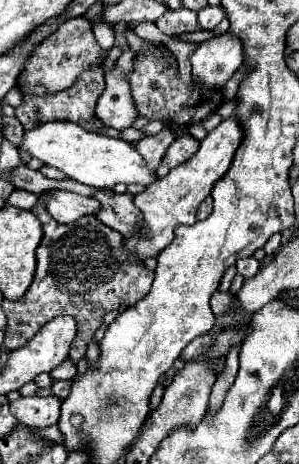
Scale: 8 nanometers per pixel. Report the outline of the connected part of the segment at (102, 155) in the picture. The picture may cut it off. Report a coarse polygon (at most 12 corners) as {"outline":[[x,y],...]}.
{"outline":[[75,122],[27,130],[19,150],[91,188],[157,180],[135,146]]}

